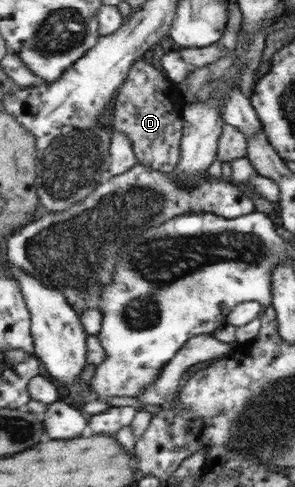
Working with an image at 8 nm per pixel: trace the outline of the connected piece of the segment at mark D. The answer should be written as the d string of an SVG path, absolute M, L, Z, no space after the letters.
M145 57L133 64L129 78L118 91L116 104L105 120L115 132L129 136L138 165L149 165L159 172L174 174L182 160L183 112L186 104L180 85L171 81L164 70L150 65L148 57Z

